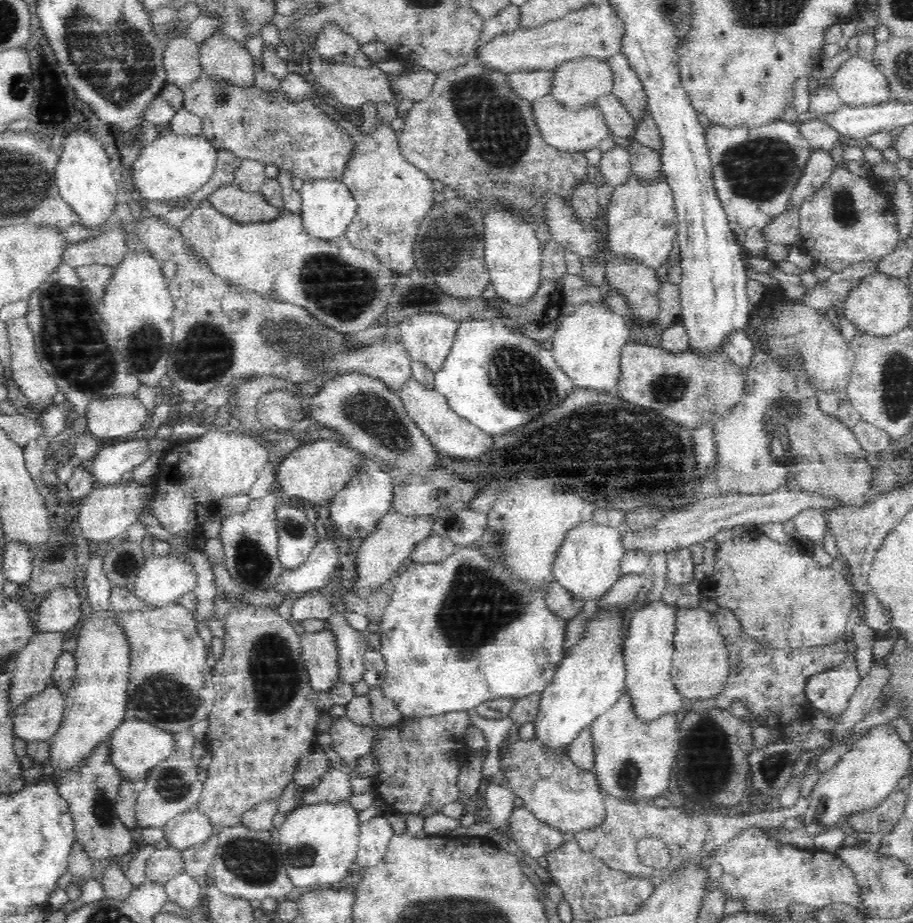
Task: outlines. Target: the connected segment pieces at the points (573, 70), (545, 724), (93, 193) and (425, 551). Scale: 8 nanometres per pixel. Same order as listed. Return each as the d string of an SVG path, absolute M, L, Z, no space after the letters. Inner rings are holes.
M578 57L564 62L555 71L552 94L570 109L590 107L600 96L613 93L615 79L607 59Z
M626 603L599 606L582 624L582 636L564 651L551 681L544 687L540 711L534 720L535 736L551 747L564 747L592 719L614 707L625 690L624 638Z
M74 126L64 136L54 174L60 196L76 209L85 227L98 228L114 212L116 200L120 197L117 192L118 182L110 167L109 154L104 149L104 143L88 130Z
M432 532L416 543L409 558L414 563L441 562L442 559L448 558L457 547L448 535Z

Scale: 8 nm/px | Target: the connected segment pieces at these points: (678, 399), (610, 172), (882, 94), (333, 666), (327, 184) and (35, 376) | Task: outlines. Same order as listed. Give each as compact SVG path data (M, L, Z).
M628 342L622 347L619 356L619 375L614 386L616 393L624 402L642 408L650 408L670 422L676 422L678 425L686 422L686 427L692 430L696 426L696 421L704 410L712 410L714 413L723 413L730 405L735 405L742 394L744 376L732 366L730 359L725 354L720 354L714 360L704 361L703 358L697 358L686 350L682 354L668 354L660 345L642 345Z
M616 143L610 150L602 151L596 169L600 181L605 181L612 187L618 186L632 173L629 150Z
M856 53L840 64L831 81L843 104L851 107L879 105L893 97L883 72Z
M326 629L301 635L301 657L314 693L332 688L340 681L334 637Z
M322 177L305 180L301 192L301 214L306 230L314 237L334 238L340 236L352 222L357 202L350 187L339 178Z
M28 317L9 318L4 322L6 340L8 340L8 368L10 368L10 382L26 400L28 408L34 412L48 410L54 403L54 396L59 391L55 378L42 366L39 354L36 352L36 341L32 332L32 325Z

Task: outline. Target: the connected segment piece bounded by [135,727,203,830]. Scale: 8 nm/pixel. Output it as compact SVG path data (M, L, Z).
M191 727L175 732L176 741L180 745L180 753L176 757L168 758L160 762L148 773L145 786L137 794L135 800L136 828L161 828L177 814L184 812L187 808L197 806L203 791L203 783L198 779L196 765L192 761L191 749L196 734Z

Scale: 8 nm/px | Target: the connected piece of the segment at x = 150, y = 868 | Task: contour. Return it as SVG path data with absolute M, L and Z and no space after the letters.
M170 846L156 849L146 858L143 878L148 882L165 885L175 876L184 873L184 861L180 851Z

